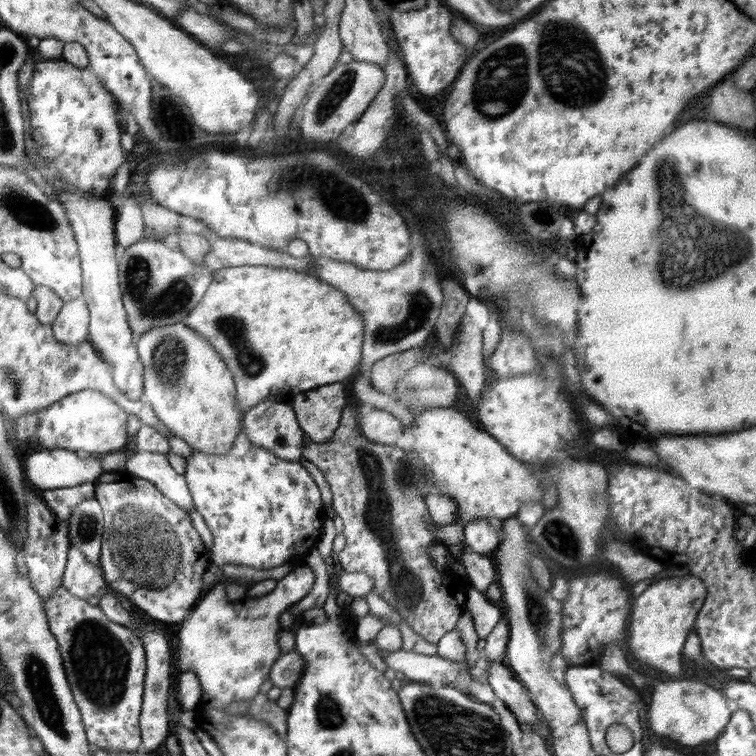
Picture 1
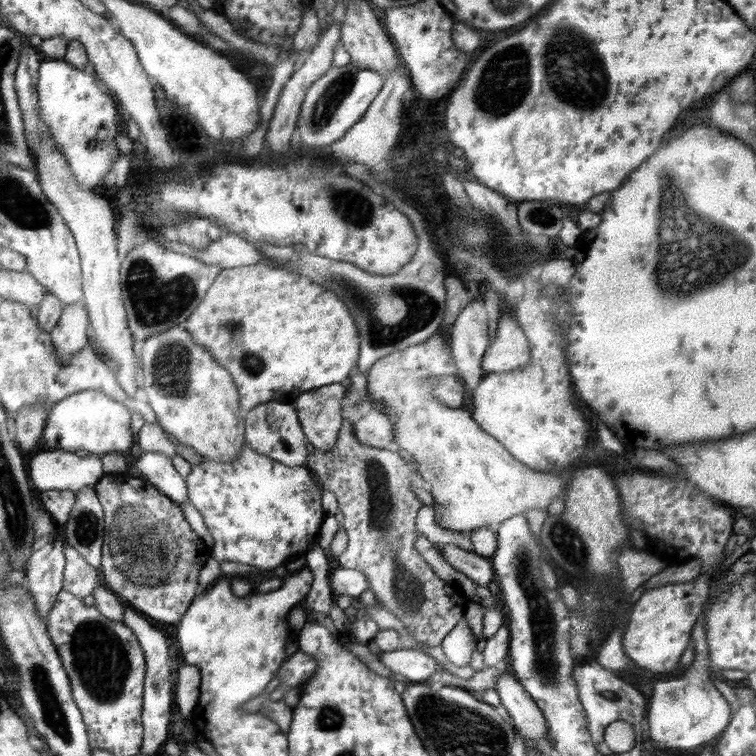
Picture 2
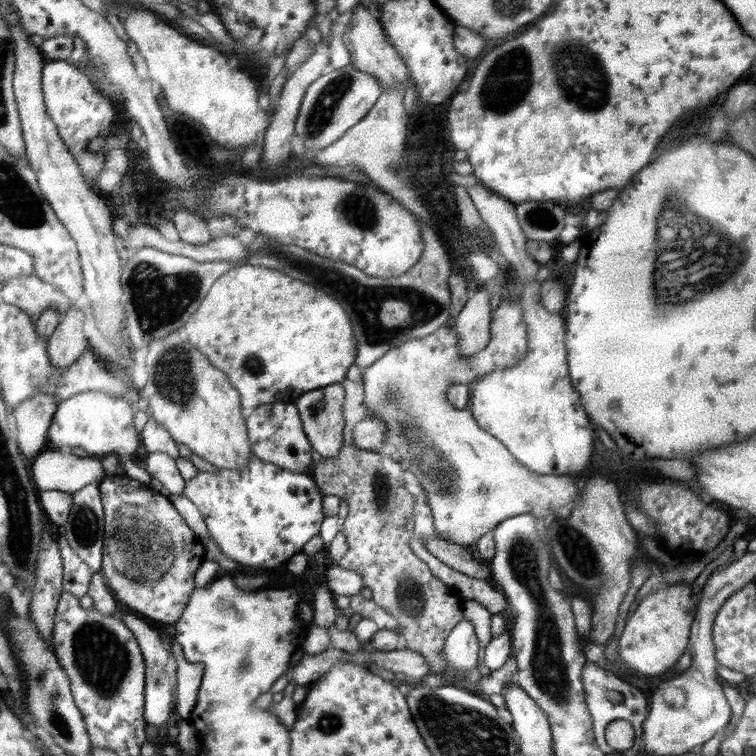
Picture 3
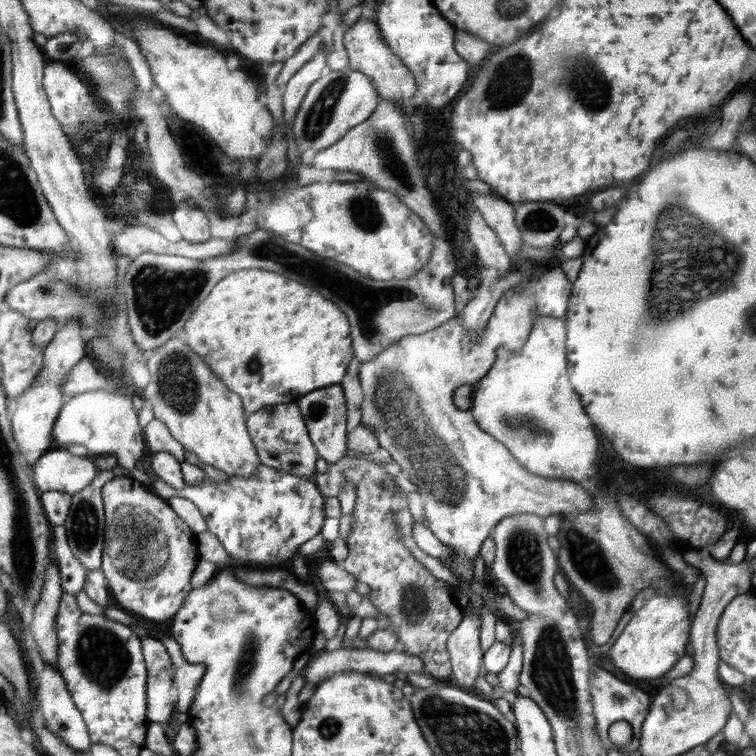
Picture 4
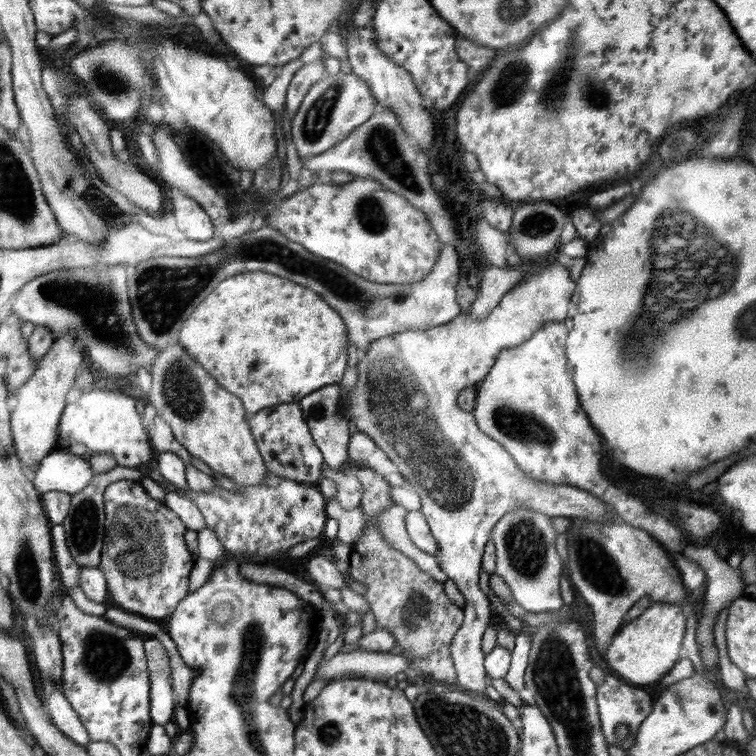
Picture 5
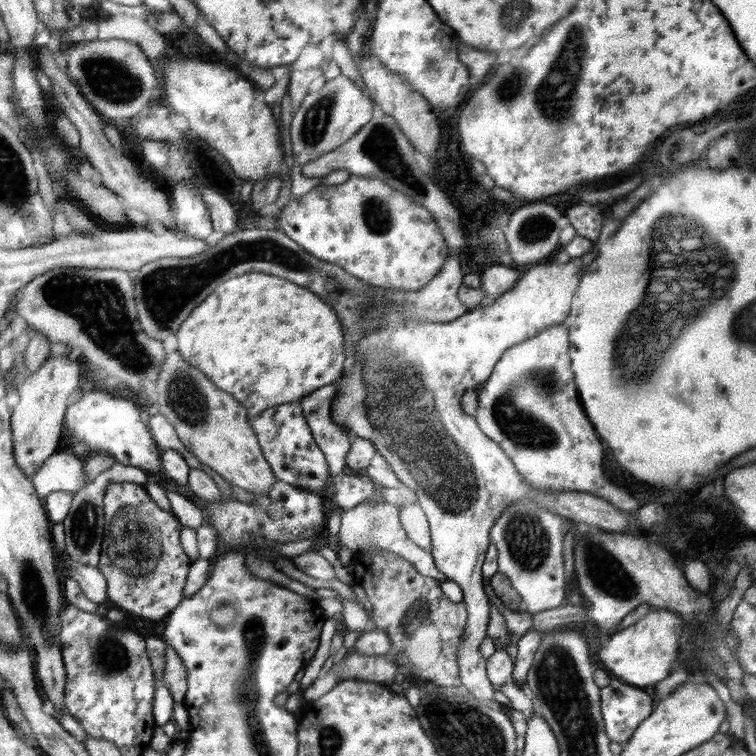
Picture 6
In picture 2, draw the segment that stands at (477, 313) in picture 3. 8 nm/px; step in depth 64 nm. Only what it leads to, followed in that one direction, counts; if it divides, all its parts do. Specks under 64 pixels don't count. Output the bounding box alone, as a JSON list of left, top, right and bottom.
[448,301,488,390]

